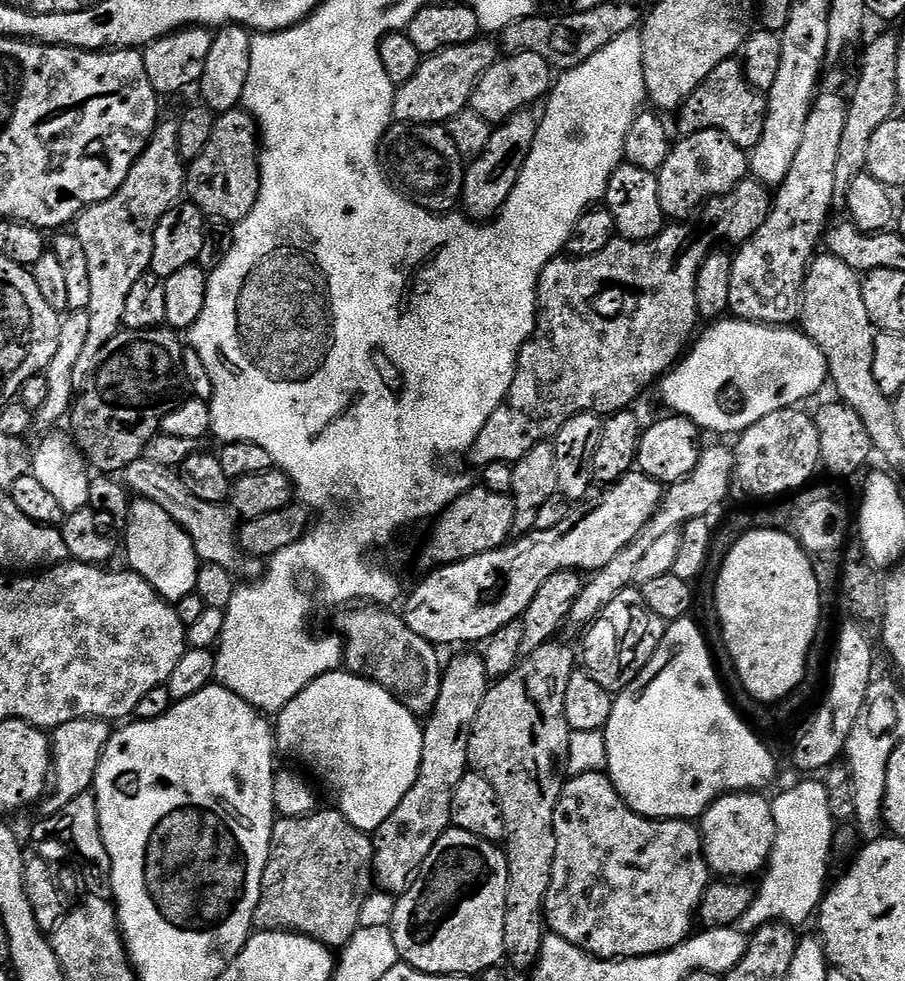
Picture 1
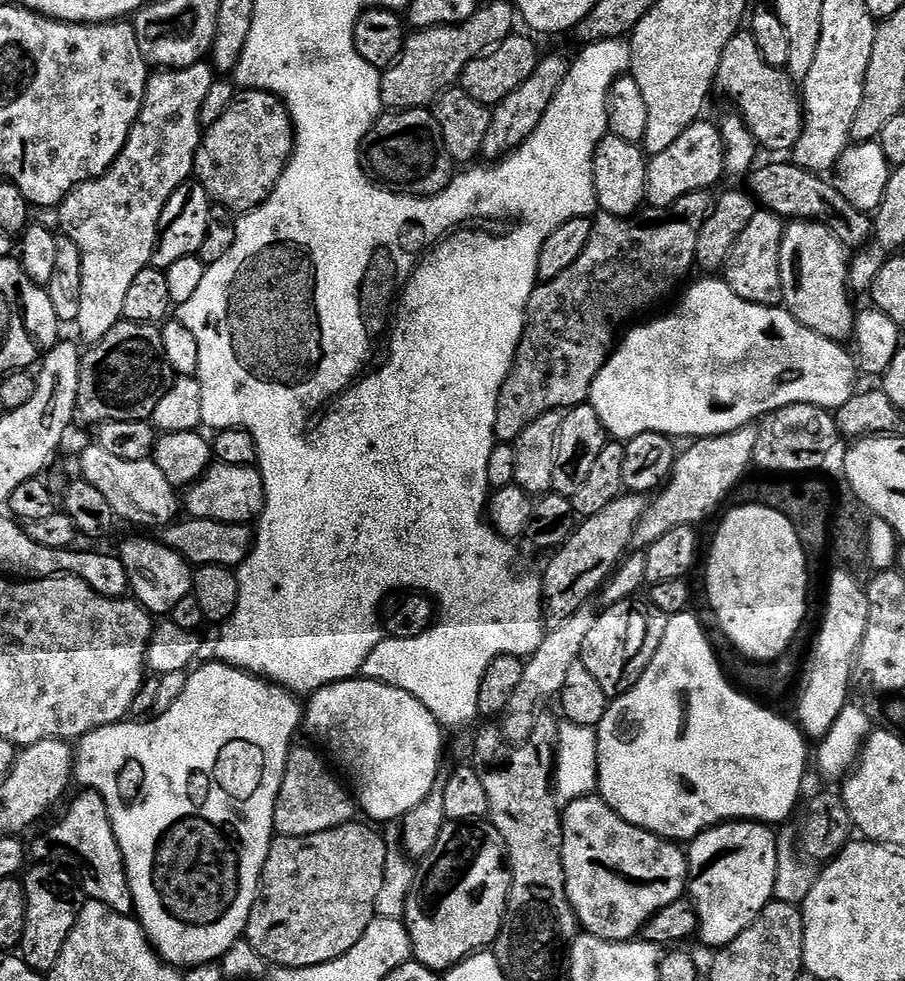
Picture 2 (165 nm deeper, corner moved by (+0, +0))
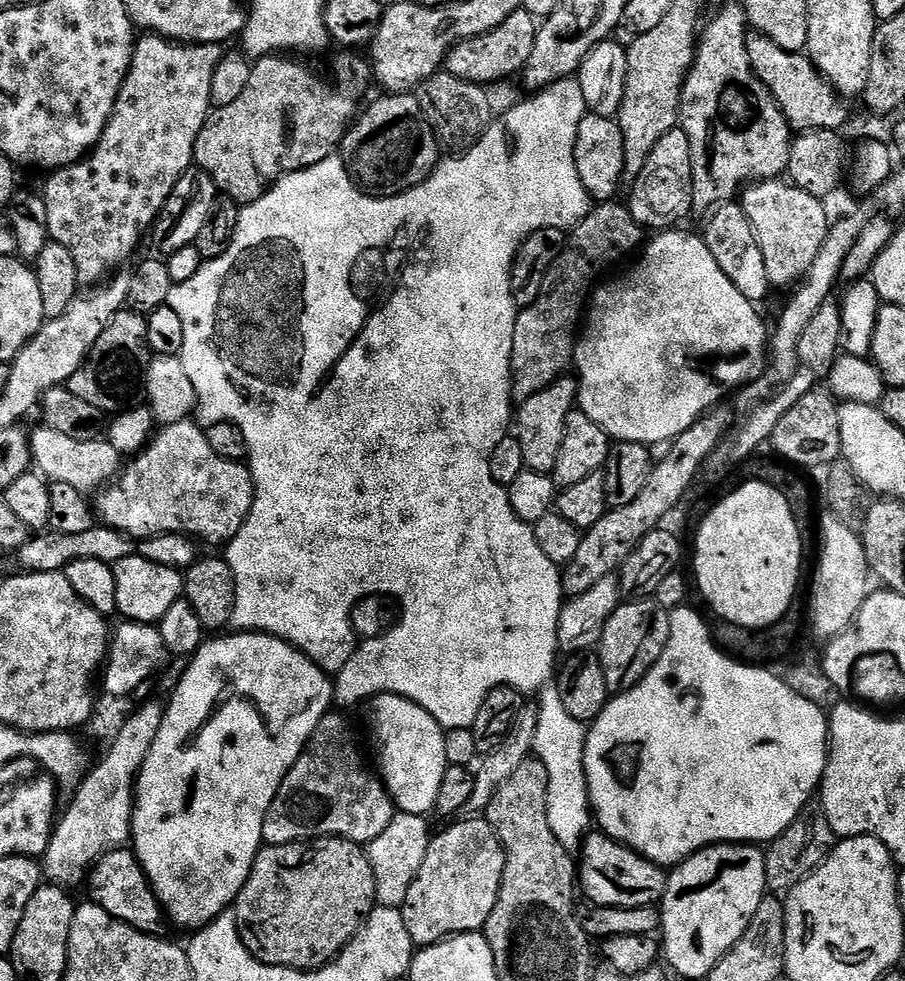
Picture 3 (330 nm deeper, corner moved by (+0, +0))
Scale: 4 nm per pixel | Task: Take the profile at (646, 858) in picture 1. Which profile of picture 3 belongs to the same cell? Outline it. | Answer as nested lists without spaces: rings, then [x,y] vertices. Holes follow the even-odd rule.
[[[596,830],[585,839],[578,852],[578,884],[589,896],[595,907],[651,908],[664,899],[668,877],[661,865],[650,862],[645,856],[638,855],[625,844],[605,836]]]

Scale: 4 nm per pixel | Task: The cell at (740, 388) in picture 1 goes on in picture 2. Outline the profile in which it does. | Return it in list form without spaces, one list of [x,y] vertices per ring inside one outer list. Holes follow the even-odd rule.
[[[722,278],[700,279],[704,280],[698,281],[697,284],[689,283],[687,285],[687,288],[689,287],[688,293],[681,298],[680,305],[669,316],[660,316],[657,320],[650,321],[649,324],[637,323],[635,326],[629,327],[617,343],[612,356],[606,362],[606,366],[602,366],[598,378],[594,378],[590,403],[594,410],[598,410],[598,418],[602,418],[602,426],[608,431],[609,437],[620,442],[627,442],[643,432],[660,432],[664,436],[673,438],[679,438],[679,436],[688,436],[687,438],[721,436],[739,428],[755,425],[761,418],[769,416],[772,412],[782,410],[786,406],[813,404],[819,408],[835,410],[841,408],[846,402],[850,402],[850,398],[856,395],[858,391],[858,385],[856,385],[858,365],[853,353],[849,349],[847,352],[844,349],[847,347],[843,343],[826,338],[822,334],[802,326],[802,322],[798,322],[798,318],[791,316],[787,308],[783,306],[767,308],[761,304],[751,304],[738,298],[738,294],[734,294],[734,290],[730,290],[728,283]]]

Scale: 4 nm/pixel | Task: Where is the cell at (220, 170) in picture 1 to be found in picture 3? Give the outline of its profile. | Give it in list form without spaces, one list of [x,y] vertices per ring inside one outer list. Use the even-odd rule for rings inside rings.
[[[348,50],[339,54],[341,56],[336,60],[336,85],[333,88],[291,55],[259,57],[252,65],[250,83],[246,85],[245,92],[235,102],[230,102],[230,106],[217,108],[209,115],[196,139],[194,164],[203,175],[213,180],[227,199],[240,206],[253,204],[255,200],[261,200],[280,177],[288,176],[291,172],[314,170],[337,155],[344,135],[361,111],[360,99],[368,92],[368,80],[370,84],[373,79],[369,61],[365,57],[363,60],[360,54]]]

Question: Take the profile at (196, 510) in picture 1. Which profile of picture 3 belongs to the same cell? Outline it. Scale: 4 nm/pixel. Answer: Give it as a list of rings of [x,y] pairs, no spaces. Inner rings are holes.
[[[43,426],[37,428],[37,432],[33,431],[30,436],[32,459],[35,467],[52,484],[66,482],[77,488],[79,492],[92,494],[101,486],[109,483],[121,471],[122,456],[116,452],[107,439],[79,440],[70,438],[67,434],[58,434],[58,430],[50,430]]]

